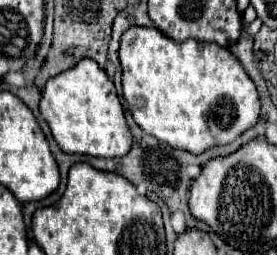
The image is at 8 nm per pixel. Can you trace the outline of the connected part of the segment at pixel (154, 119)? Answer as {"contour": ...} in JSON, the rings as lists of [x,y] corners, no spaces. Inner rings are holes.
{"contour":[[[131,26],[119,48],[119,60],[123,68],[123,96],[129,102],[129,110],[143,132],[169,144],[171,148],[201,154],[207,148],[231,144],[245,130],[253,128],[259,120],[259,94],[253,80],[247,76],[241,62],[227,50],[207,42],[171,42],[157,28]]]}

